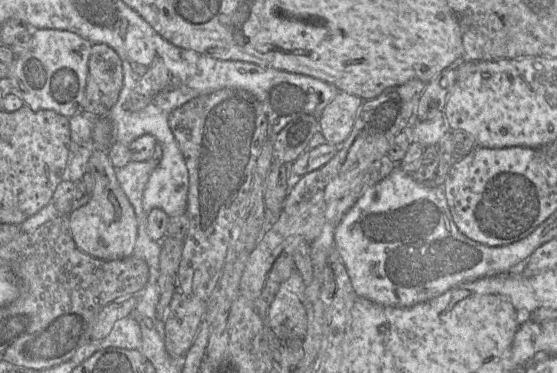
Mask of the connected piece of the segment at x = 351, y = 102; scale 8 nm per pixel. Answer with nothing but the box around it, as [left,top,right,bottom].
[319,92,362,146]

